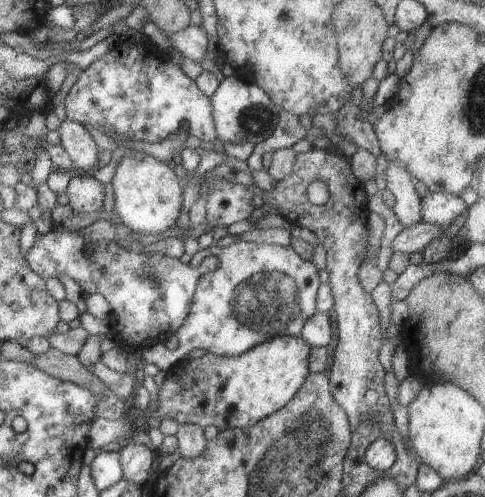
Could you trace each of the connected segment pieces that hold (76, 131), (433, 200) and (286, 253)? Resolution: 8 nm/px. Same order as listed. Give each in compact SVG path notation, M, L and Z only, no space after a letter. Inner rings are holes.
M67 118L58 129L62 148L77 166L76 172L91 174L98 169L98 146L83 124Z
M428 191L421 197L421 220L448 227L468 207L460 195Z
M236 241L227 247L217 246L200 249L189 262L193 267L200 266L206 256L216 256L218 267L200 276L189 311L182 326L177 330L178 348L168 354L144 354L148 363L156 364L159 370L168 371L178 360L194 348L222 356L238 356L263 340L282 335L300 335L305 320L317 311L317 292L321 280L312 261L304 260L290 245L269 245L268 243Z

